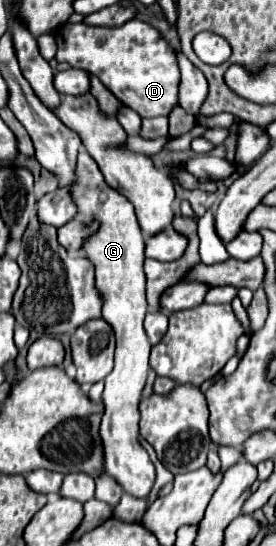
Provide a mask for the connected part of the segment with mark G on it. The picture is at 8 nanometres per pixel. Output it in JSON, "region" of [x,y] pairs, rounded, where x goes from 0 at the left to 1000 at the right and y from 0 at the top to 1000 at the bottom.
{"region":[[[290,278],[275,300],[275,326],[254,341],[261,366],[283,381],[275,399],[326,414],[355,407],[355,421],[312,432],[290,469],[319,473],[341,487],[348,531],[370,546],[370,582],[399,593],[420,615],[420,656],[413,678],[377,692],[377,762],[362,777],[362,806],[377,824],[377,857],[413,879],[442,890],[449,901],[529,912],[551,886],[558,886],[558,853],[536,839],[536,828],[500,810],[500,736],[507,722],[529,707],[529,681],[536,681],[536,652],[543,652],[543,626],[514,601],[529,579],[529,505],[522,505],[522,429],[493,407],[486,377],[420,348],[384,341],[370,315],[355,311],[348,297],[326,282]]]}

